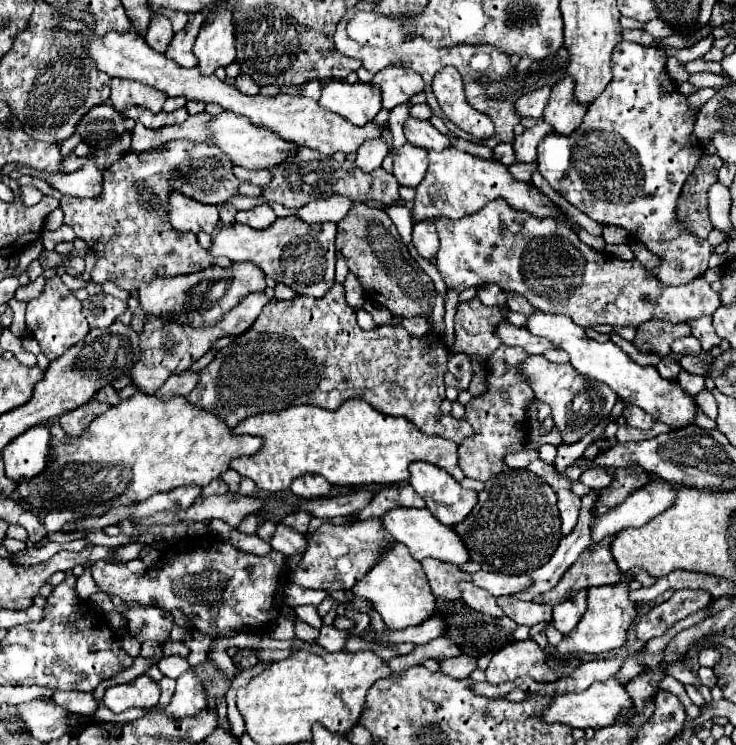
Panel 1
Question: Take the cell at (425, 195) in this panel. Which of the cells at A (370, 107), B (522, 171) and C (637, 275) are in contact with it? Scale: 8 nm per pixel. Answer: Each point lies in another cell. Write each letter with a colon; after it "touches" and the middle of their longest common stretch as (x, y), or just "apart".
A: apart
B: touches (515, 177)
C: touches (490, 201)

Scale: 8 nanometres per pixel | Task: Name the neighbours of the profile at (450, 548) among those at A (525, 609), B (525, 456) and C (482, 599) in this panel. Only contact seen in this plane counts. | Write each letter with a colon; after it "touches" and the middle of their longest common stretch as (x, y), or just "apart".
A: apart
B: apart
C: apart

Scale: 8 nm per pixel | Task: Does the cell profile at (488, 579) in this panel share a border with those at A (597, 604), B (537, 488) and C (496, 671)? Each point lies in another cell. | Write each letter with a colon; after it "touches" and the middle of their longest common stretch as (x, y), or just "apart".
A: apart
B: touches (505, 573)
C: apart

